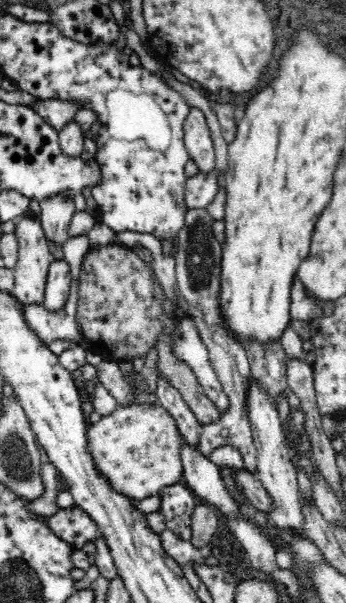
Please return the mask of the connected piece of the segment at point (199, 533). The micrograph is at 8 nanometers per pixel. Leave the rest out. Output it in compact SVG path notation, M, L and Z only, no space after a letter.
M198 502L191 517L191 538L190 543L201 549L210 543L216 532L220 529L222 520L219 510L212 505Z

